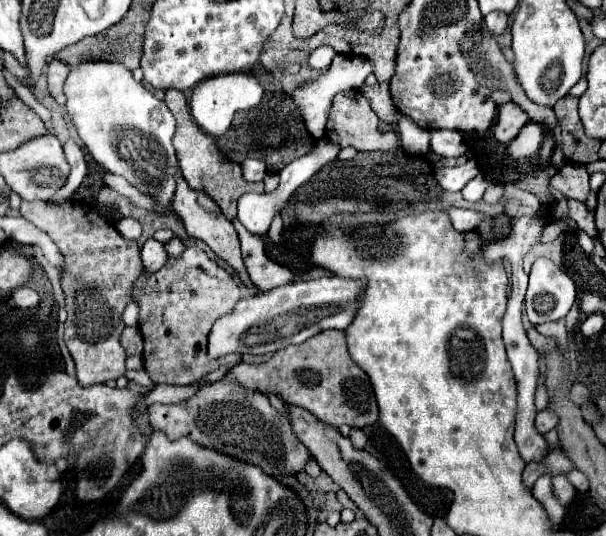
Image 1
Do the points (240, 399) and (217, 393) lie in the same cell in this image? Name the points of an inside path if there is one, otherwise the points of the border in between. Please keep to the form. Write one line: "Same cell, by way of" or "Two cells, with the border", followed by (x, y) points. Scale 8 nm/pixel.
Same cell, by way of (228, 397)

